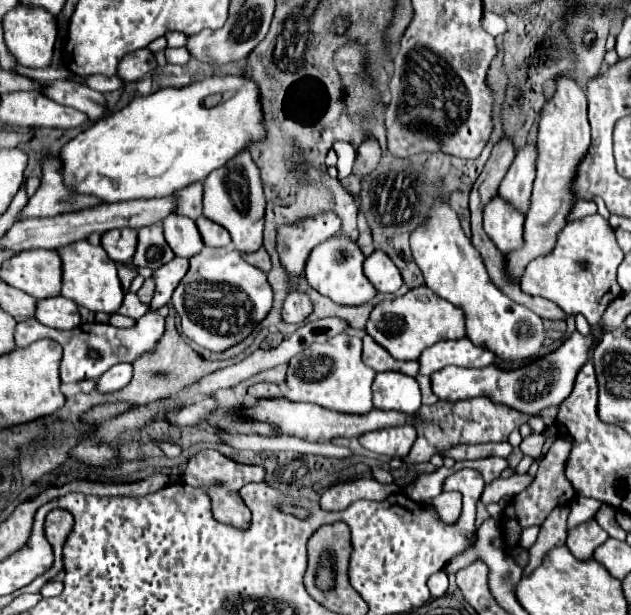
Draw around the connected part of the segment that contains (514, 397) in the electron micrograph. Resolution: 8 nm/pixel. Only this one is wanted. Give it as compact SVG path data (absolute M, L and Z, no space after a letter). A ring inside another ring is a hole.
M573 332L559 350L551 352L549 356L517 368L517 370L501 370L497 366L487 368L459 368L459 366L445 366L431 374L431 390L439 400L465 400L475 396L489 396L493 402L505 404L529 416L535 416L539 410L549 408L553 404L561 404L573 390L573 380L579 368L589 360L589 346L593 344L593 336L581 336Z

